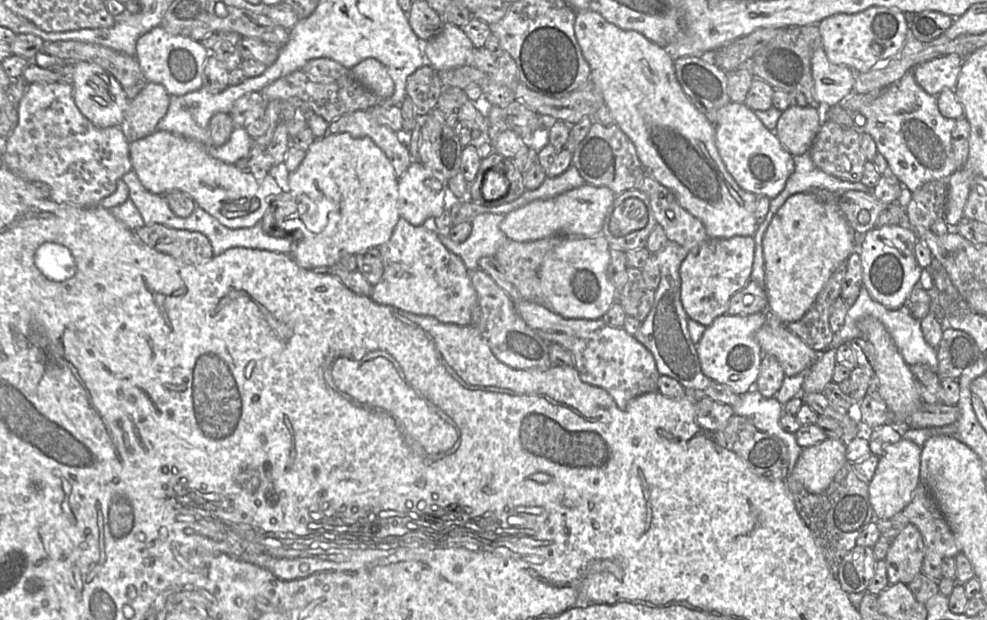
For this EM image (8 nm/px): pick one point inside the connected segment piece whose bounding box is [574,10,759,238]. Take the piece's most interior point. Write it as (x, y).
(675, 142)

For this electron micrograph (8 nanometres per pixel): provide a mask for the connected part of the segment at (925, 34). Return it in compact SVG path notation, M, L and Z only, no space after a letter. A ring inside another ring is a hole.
M937 11L907 12L905 19L909 36L921 42L930 42L949 29L954 19L952 16Z

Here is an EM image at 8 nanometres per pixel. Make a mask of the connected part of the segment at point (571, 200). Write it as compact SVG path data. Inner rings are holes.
M585 183L549 199L534 200L505 215L500 229L508 239L526 242L554 235L592 237L601 233L615 193L607 187Z

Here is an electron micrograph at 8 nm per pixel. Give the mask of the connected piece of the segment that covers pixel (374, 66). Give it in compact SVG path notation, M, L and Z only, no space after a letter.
M367 58L350 69L351 76L372 91L379 99L386 99L394 92L394 82L386 67L374 58Z

